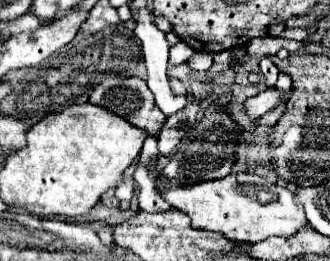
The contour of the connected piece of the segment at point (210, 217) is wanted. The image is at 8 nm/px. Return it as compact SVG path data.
M161 172L155 176L159 196L189 216L191 226L197 230L211 230L235 242L261 242L271 236L293 236L307 224L303 208L295 204L289 188L265 180L263 176L239 172L219 180L203 180L197 184L177 184Z

